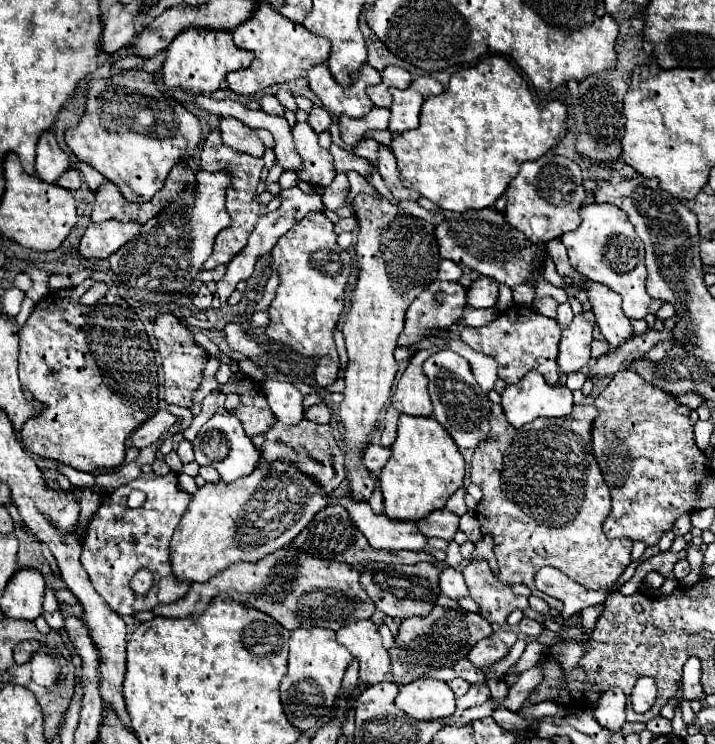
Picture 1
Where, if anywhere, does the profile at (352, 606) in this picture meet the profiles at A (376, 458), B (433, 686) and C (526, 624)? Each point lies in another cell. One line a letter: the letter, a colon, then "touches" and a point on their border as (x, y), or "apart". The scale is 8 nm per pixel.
A: apart
B: apart
C: apart

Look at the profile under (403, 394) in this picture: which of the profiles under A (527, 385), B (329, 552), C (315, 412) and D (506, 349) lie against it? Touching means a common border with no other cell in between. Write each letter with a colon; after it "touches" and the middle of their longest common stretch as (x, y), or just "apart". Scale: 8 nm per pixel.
A: apart
B: apart
C: apart
D: apart

